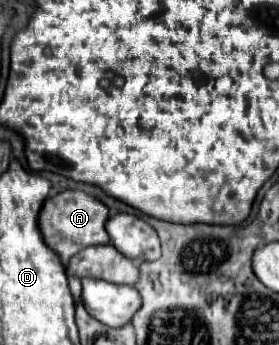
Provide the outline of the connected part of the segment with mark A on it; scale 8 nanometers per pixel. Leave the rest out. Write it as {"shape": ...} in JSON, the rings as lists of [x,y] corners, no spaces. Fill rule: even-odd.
{"shape":[[[64,190],[52,198],[46,198],[40,216],[38,216],[38,228],[40,234],[44,234],[46,246],[58,254],[60,262],[66,266],[68,260],[88,248],[88,246],[98,246],[98,244],[108,244],[108,232],[104,228],[108,220],[108,208],[96,200],[94,196],[80,192],[80,190]]]}

